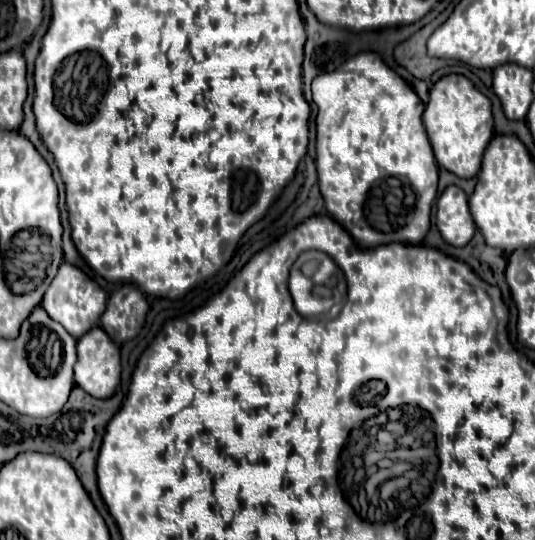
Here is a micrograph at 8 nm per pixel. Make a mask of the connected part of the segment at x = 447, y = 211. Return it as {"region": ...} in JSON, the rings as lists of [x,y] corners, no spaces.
{"region":[[[447,186],[437,200],[437,214],[435,214],[437,228],[441,236],[451,246],[465,246],[473,232],[475,222],[469,214],[467,194],[459,186]]]}

